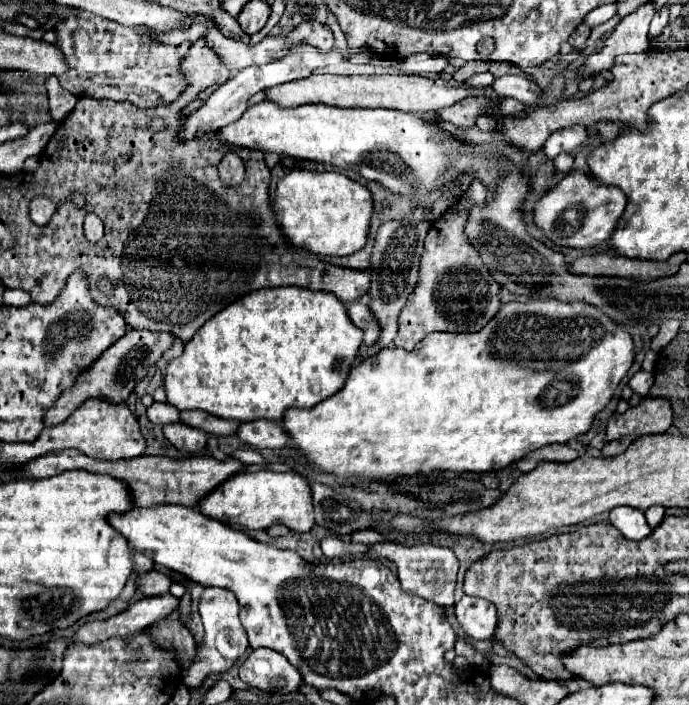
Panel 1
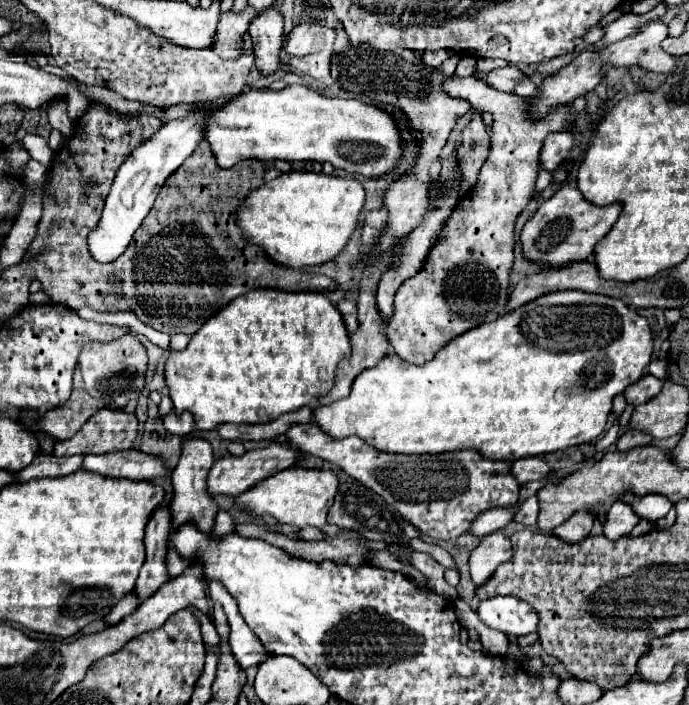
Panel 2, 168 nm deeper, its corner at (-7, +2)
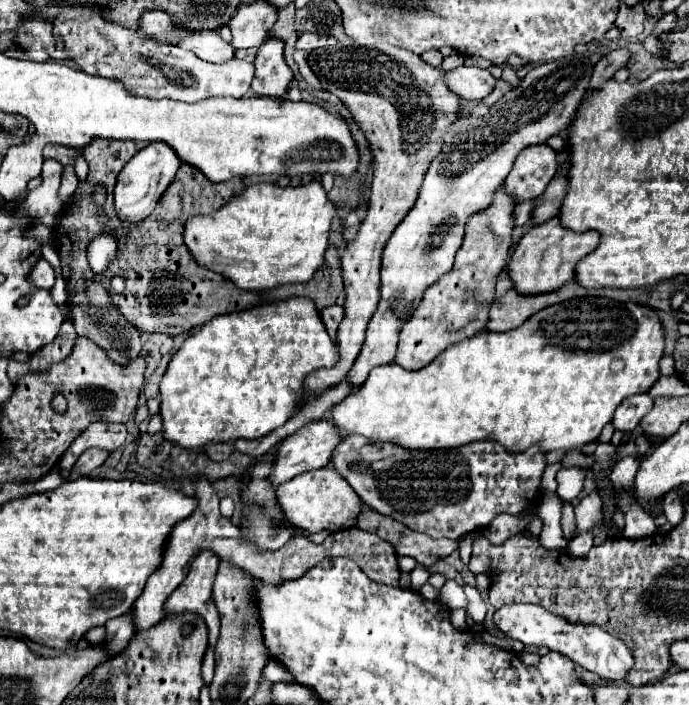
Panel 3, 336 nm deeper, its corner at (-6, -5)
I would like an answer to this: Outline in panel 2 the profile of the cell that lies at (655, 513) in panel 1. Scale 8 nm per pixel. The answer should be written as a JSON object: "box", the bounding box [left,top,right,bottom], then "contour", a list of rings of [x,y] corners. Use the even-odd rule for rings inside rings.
{"box":[624,494,672,522],"contour":[[[628,494],[624,498],[624,502],[628,502],[640,518],[646,518],[650,522],[664,518],[668,514],[668,510],[672,508],[672,502],[660,494],[650,494],[644,498],[634,498],[632,494]]]}

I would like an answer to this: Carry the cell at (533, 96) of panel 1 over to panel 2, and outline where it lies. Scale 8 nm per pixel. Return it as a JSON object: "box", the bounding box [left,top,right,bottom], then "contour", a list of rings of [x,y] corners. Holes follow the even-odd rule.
{"box":[476,66,526,92],"contour":[[[504,66],[504,68],[496,68],[488,74],[478,74],[476,78],[488,82],[492,88],[498,88],[502,92],[514,92],[516,84],[522,82],[526,78],[526,74],[516,66]]]}

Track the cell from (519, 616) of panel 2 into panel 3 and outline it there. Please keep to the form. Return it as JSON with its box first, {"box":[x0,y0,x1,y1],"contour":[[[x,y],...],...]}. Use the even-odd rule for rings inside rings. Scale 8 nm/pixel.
{"box":[495,603,633,681],"contour":[[[523,603],[503,605],[495,613],[495,625],[503,635],[511,639],[517,639],[525,645],[539,645],[539,647],[543,645],[551,651],[559,651],[561,655],[569,657],[573,663],[581,665],[583,669],[593,671],[609,681],[623,681],[633,667],[633,651],[621,639],[609,635],[597,625],[571,623],[559,615],[551,615],[539,605],[523,605]]]}

